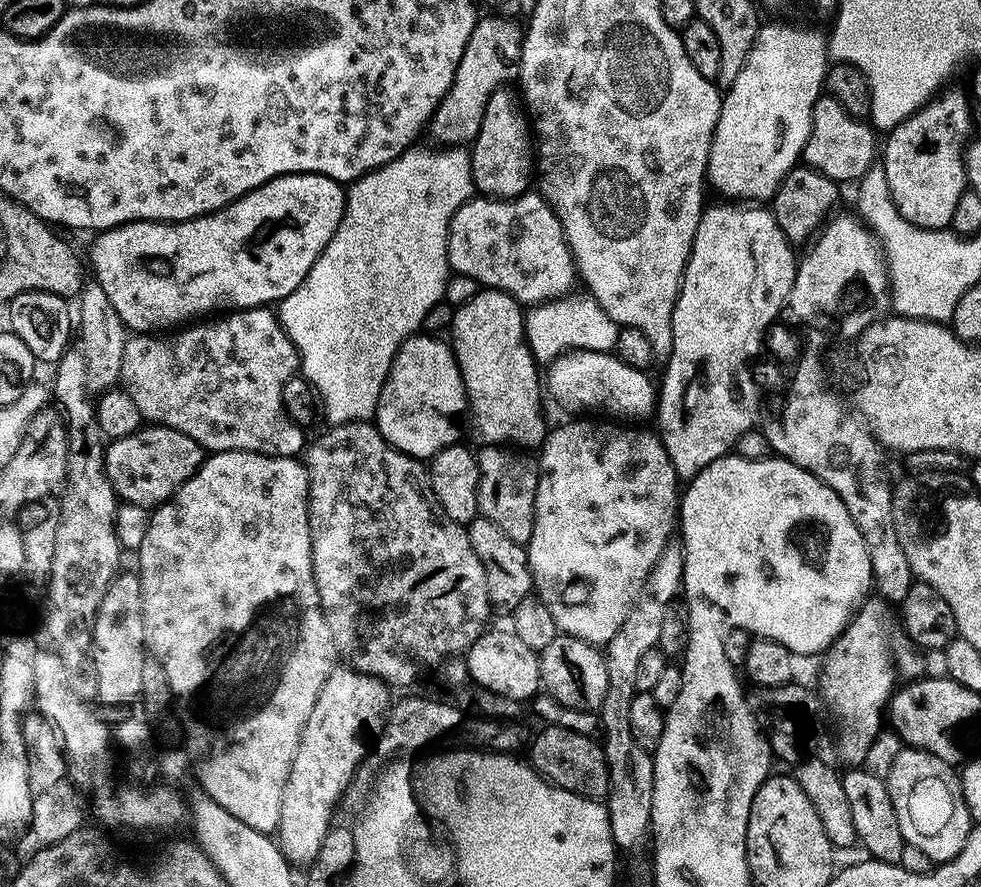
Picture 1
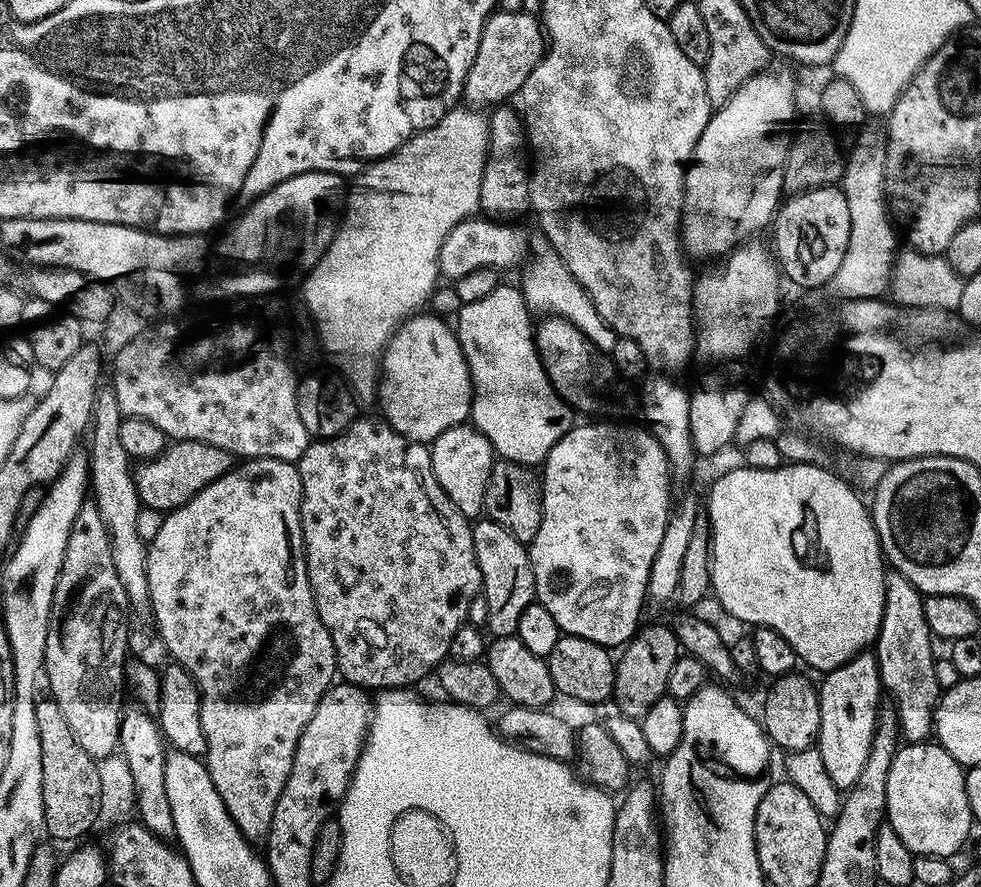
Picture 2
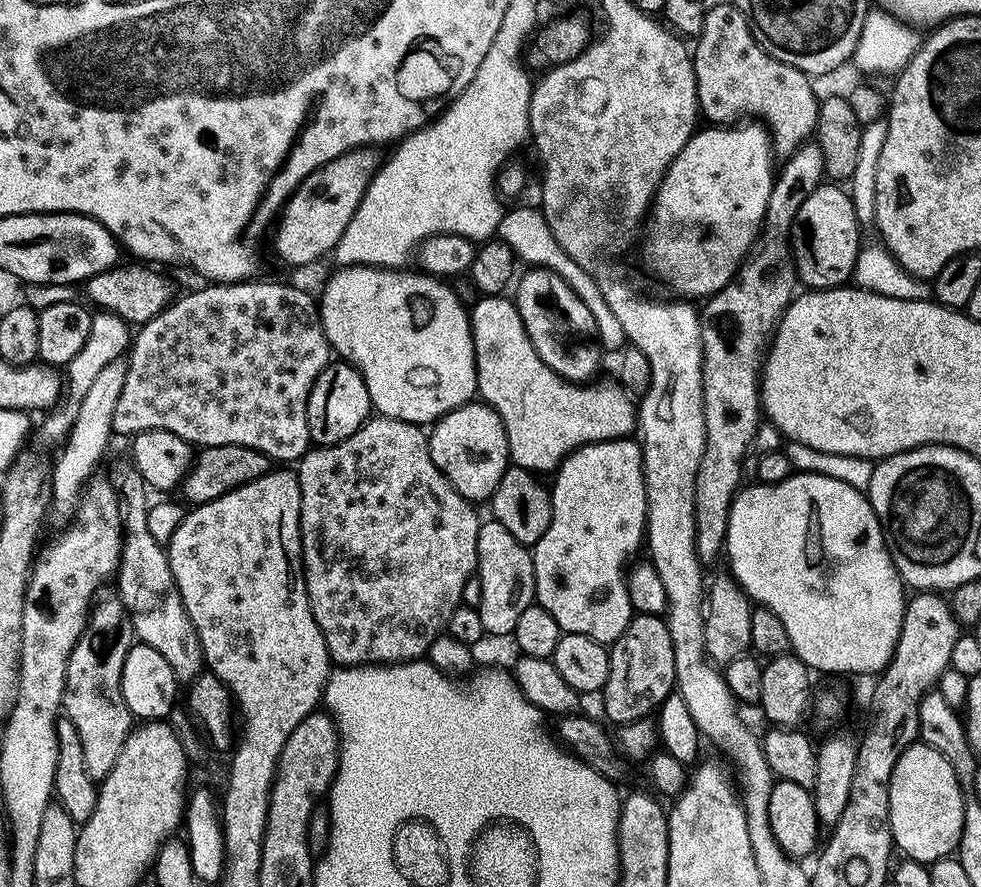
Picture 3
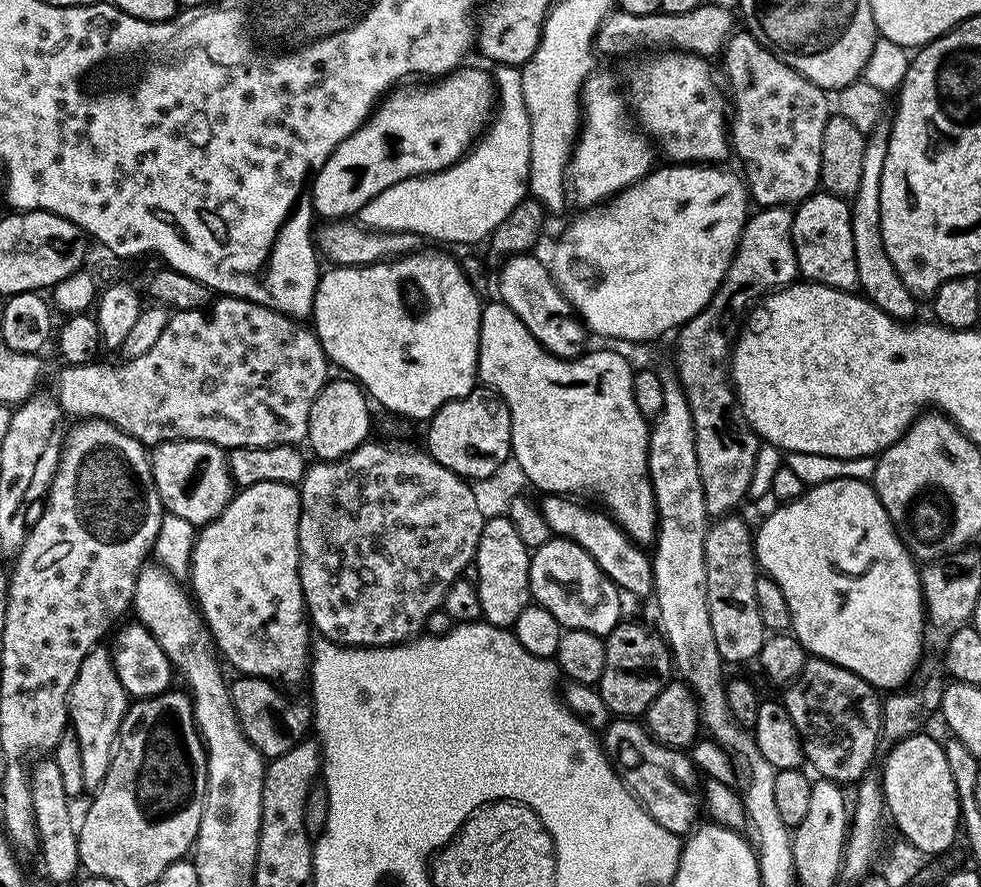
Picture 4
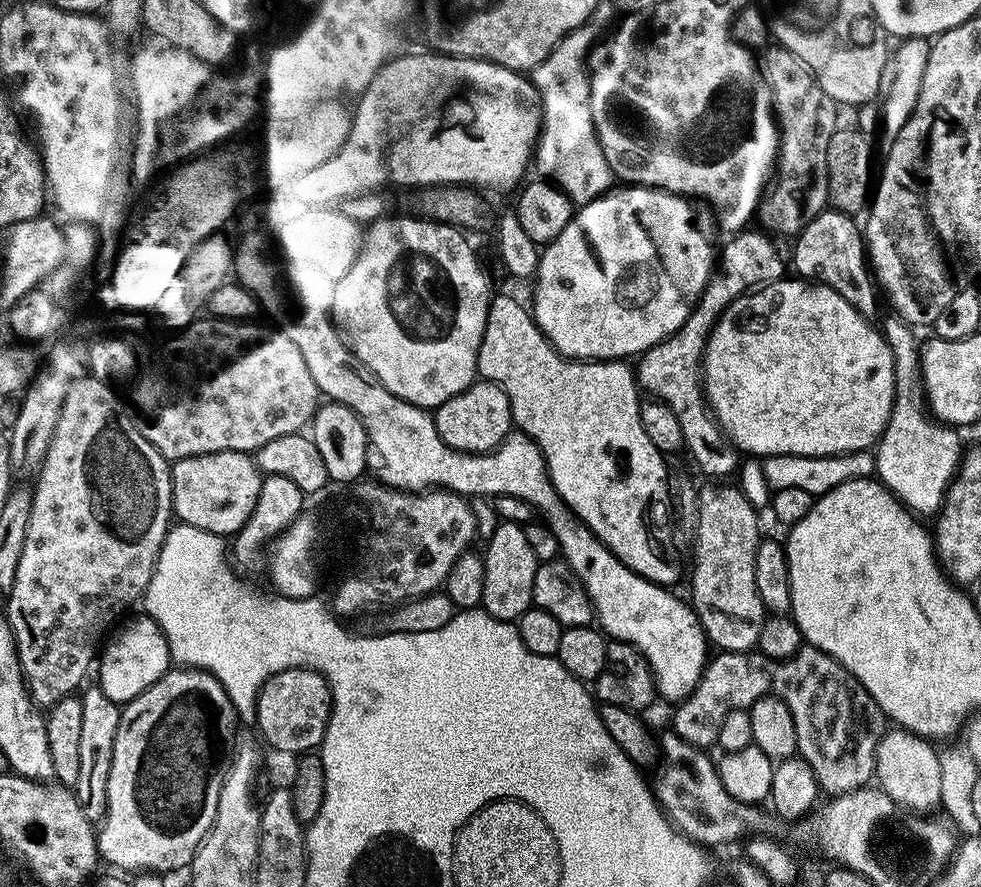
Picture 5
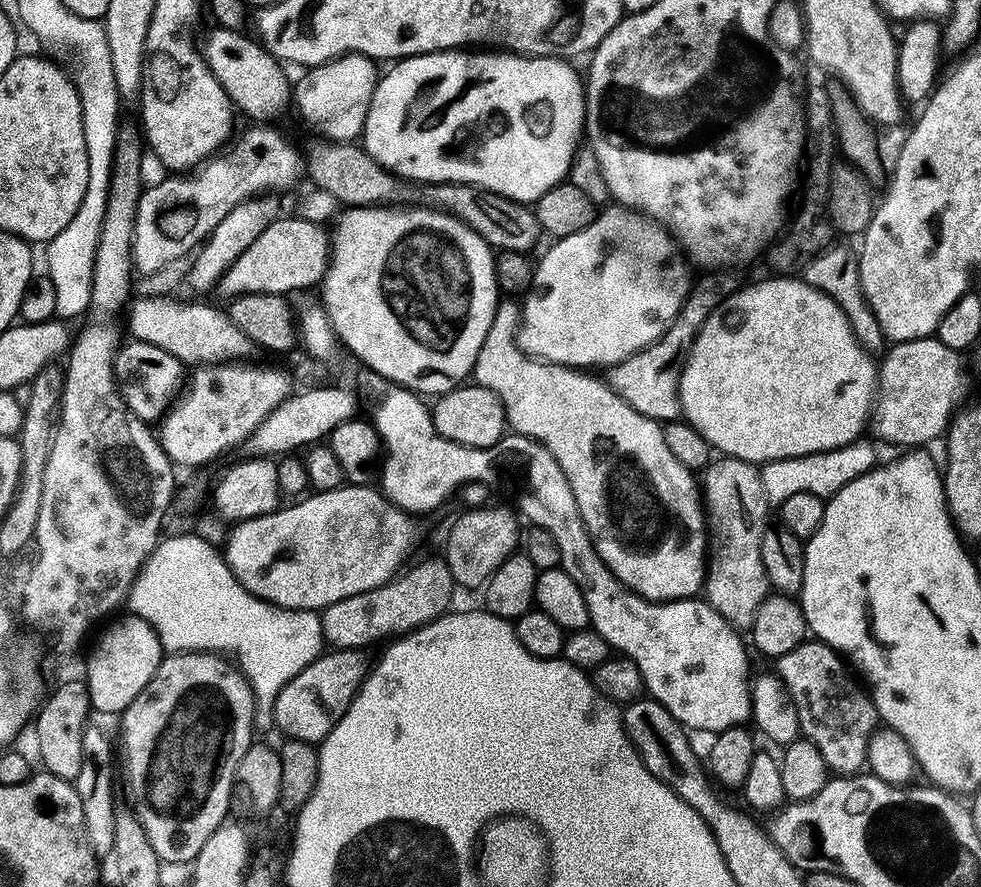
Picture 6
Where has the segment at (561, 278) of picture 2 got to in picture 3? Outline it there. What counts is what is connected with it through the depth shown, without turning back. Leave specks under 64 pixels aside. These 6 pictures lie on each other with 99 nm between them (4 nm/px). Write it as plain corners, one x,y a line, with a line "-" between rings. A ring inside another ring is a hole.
509,207
500,220
496,236
510,246
513,257
515,257
517,261
525,260
525,265
552,271
569,284
578,298
580,298
582,302
590,308
591,313
594,314
594,319
599,328
599,341
605,349
616,348
615,350
620,350
625,347
626,341
624,339
624,331
622,330
622,322
618,322
618,318
614,318
614,310
610,310
610,306
606,306
606,298
602,294
598,280
595,280
595,278
584,269
587,267
585,267
581,261
570,258
570,254
566,254
566,250
562,250
562,246
558,246
558,242
546,222
543,211
541,211
539,207

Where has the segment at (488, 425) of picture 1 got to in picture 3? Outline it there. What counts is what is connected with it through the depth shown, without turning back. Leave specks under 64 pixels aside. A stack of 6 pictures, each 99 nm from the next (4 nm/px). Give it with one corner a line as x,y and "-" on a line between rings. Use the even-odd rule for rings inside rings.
504,294
480,296
477,303
470,308
470,319
472,345
476,351
478,396
483,403
491,404
494,411
502,418
511,463
515,467
524,468
527,472
552,474
568,457
568,453
583,444
597,444
603,440
631,437
638,424
638,412
634,407
633,397
625,392
619,383
573,383
560,377
550,366
546,366
535,353
534,346
527,337
515,303
509,297
507,300
506,297
507,295

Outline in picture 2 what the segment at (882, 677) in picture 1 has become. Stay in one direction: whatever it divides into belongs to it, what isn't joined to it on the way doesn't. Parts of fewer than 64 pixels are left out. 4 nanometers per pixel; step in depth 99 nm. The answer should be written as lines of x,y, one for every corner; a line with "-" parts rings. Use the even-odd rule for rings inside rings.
865,650
828,672
823,679
818,684
822,714
818,747
834,786
847,790
854,786
854,782
858,782
862,766
866,766
866,760
870,758
876,719
882,703
880,667
875,655

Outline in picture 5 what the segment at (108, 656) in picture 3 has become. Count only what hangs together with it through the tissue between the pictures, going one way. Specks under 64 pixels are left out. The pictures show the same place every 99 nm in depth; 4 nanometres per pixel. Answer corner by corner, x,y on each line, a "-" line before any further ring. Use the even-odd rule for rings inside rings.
98,686
85,687
82,704
82,738
78,741
78,778
74,785
77,802
93,817
103,817
108,801
106,786
110,774
110,762
114,754
114,734
118,730
121,705
115,704

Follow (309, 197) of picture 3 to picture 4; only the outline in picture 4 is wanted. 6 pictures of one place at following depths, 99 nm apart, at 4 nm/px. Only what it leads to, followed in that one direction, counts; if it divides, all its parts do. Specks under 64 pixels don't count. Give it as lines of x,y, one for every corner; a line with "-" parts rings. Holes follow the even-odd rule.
461,66
435,82
424,82
421,88
397,87
380,101
367,122
350,138
346,138
330,154
322,167
316,169
310,181
312,210
325,221
355,217
382,190
411,176
425,176
427,172
441,172
457,164
473,144
480,139
494,115
494,80
480,68

